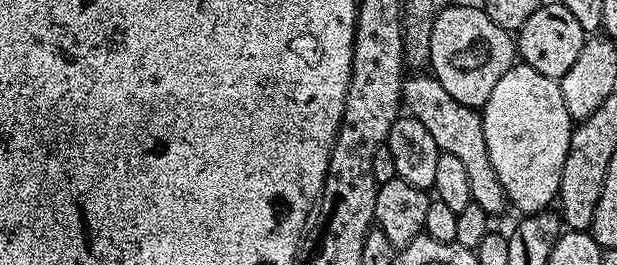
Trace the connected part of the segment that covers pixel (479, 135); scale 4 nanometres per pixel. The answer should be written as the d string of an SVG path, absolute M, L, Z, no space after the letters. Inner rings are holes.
M411 74L403 80L402 106L413 118L421 121L425 129L429 129L429 134L433 137L433 141L437 141L442 154L460 159L465 174L469 176L469 193L472 203L479 205L490 217L496 217L503 210L508 210L507 194L501 185L501 180L497 177L497 169L493 169L493 161L489 161L482 114L476 108L461 105L461 101L453 101L453 97L445 93L445 88L435 80L434 75Z

